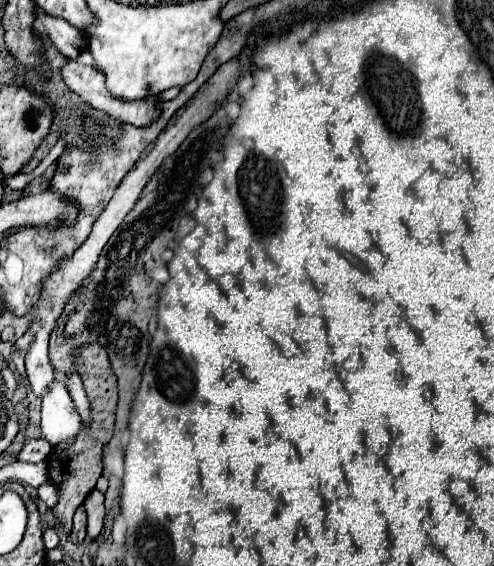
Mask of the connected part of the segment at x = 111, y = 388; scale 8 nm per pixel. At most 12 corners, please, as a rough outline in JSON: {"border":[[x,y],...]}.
{"border":[[99,342],[81,344],[73,362],[91,404],[89,426],[49,465],[59,489],[51,508],[65,534],[101,476],[111,440],[117,378]]}

